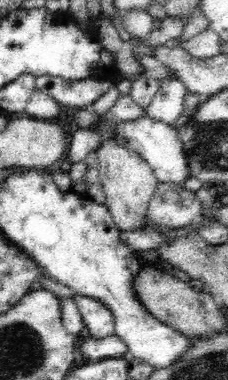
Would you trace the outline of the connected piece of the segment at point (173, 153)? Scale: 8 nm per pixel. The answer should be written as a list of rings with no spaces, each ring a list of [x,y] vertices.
[[[143,116],[143,118],[135,120],[117,122],[108,129],[104,137],[117,140],[141,155],[141,158],[153,169],[158,182],[182,185],[187,178],[191,178],[189,166],[187,166],[187,153],[185,153],[183,142],[180,140],[180,130],[177,130],[173,125]]]

